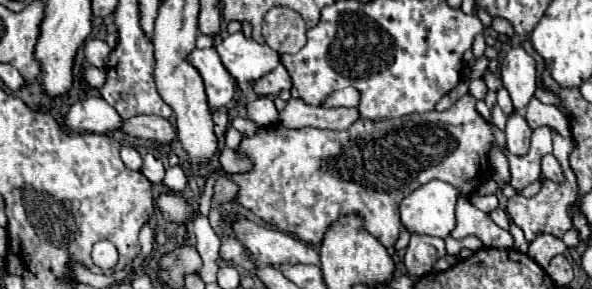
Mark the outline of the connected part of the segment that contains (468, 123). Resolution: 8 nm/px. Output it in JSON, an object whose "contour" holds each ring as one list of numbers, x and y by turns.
{"contour":[[467,93,443,113,415,113,377,123,357,121,345,131,263,127,257,135,243,137,239,145,251,157,253,171,231,175,231,179,239,185,239,205,251,209,257,217,275,217,279,231,293,233,309,245,321,243,325,231,339,215,359,213,369,233,385,247,391,247,403,227,397,209,405,199,405,191,409,195,431,179,447,181,465,193,475,191,485,181,485,175,489,179,491,145,497,145,507,155,511,185,523,191,541,177,541,157,551,153,551,129,537,127,527,155,511,155,505,145,505,133,477,113,475,97]]}

